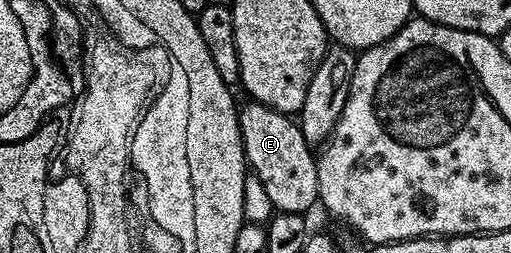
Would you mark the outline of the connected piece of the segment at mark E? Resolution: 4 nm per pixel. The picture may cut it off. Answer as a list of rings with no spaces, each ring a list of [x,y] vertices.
[[[248,104],[240,106],[237,118],[252,176],[263,183],[263,191],[267,191],[276,212],[308,214],[308,209],[319,201],[319,171],[309,140],[290,114],[280,113],[269,105]]]

